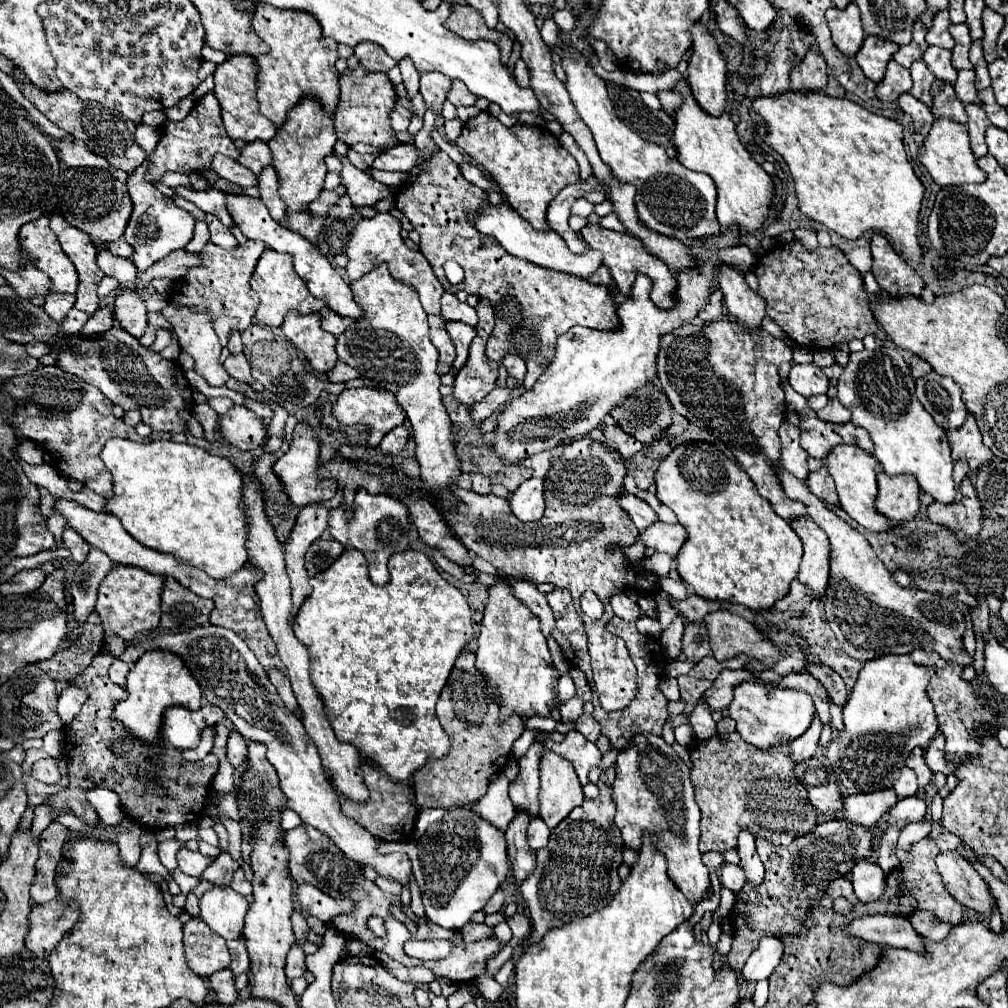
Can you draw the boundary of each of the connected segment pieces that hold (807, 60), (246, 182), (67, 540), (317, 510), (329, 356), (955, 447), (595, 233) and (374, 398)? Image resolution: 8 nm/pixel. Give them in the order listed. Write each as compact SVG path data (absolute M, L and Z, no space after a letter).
M810 48L790 74L792 90L822 90L828 82L828 68L822 54Z
M214 154L214 158L212 158L212 170L220 178L224 178L224 180L228 180L232 184L238 184L242 188L248 188L248 186L256 186L258 184L256 182L258 178L246 166L238 164L236 160L232 160L232 158L224 156L224 154Z
M66 528L64 530L64 546L72 552L72 558L82 564L86 558L88 558L88 550L90 546L72 530L72 528Z
M342 488L334 494L332 500L320 502L320 504L308 504L300 510L296 526L290 534L290 540L286 540L286 570L292 582L292 596L294 596L294 612L300 610L304 600L310 596L310 576L304 568L304 554L310 548L314 540L318 540L324 530L328 528L328 510L342 504Z
M290 310L284 318L282 330L286 338L306 356L314 370L328 372L334 368L338 360L334 350L336 338L330 336L330 332L322 330L322 314L300 314L296 310Z
M968 414L962 428L950 430L946 434L948 434L950 448L952 448L952 458L954 460L964 458L972 470L978 470L982 464L986 464L994 458L992 450L988 446L984 446L980 430L978 430L972 414Z
M586 224L586 226L580 230L580 234L582 234L582 238L586 240L586 244L588 244L590 248L600 250L600 252L604 254L602 264L610 270L610 274L612 274L612 278L614 278L614 282L616 282L616 286L618 286L618 290L620 290L622 294L626 294L626 296L630 294L630 286L632 286L634 278L636 278L636 272L642 270L642 272L646 272L646 274L652 278L652 282L654 282L654 288L652 288L652 298L654 298L654 302L662 304L662 308L670 308L670 306L672 306L672 292L674 292L674 286L676 286L676 278L670 274L668 266L666 266L658 256L650 254L650 252L644 248L644 244L642 244L640 238L636 238L636 236L632 236L632 234L628 234L628 232L606 230L606 228L594 226L594 224Z
M368 386L344 390L344 392L338 396L336 404L334 404L334 416L336 416L342 424L366 424L368 430L370 430L370 436L368 436L368 444L370 444L370 446L378 446L386 432L390 432L392 428L404 424L404 420L406 420L406 412L404 412L404 408L398 404L394 392L378 390L378 388L368 388Z

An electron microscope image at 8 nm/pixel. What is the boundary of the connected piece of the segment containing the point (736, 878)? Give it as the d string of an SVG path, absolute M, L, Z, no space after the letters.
M724 862L720 866L720 882L722 882L722 886L730 888L732 892L738 892L738 888L742 888L742 884L746 884L746 874L740 864Z

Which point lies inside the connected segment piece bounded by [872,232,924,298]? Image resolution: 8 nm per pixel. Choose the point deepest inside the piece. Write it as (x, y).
(895, 276)

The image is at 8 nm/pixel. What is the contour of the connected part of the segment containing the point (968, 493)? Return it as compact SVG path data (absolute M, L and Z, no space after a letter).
M966 476L962 480L962 500L960 502L952 502L952 504L932 502L928 506L928 518L936 524L944 524L952 528L958 534L960 542L968 542L976 538L976 534L982 528L982 508L980 508L980 500L976 496L976 490L970 478Z

